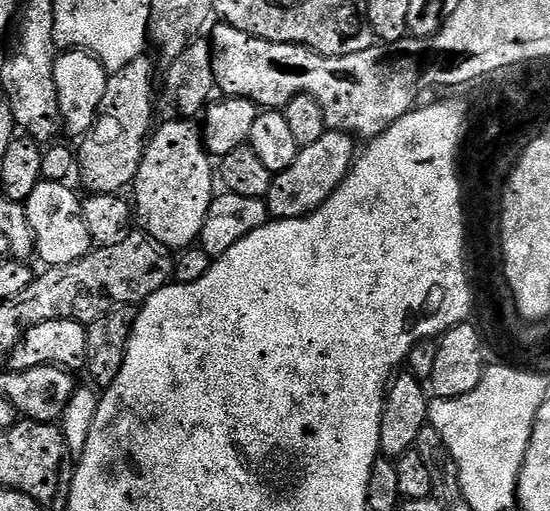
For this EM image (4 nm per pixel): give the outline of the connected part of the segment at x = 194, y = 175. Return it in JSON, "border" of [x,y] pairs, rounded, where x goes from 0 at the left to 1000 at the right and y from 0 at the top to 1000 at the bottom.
{"border":[[[313,233],[302,245],[287,243],[280,250],[265,286],[260,311],[253,319],[249,348],[238,364],[240,399],[255,446],[300,491],[327,491],[360,477],[369,452],[369,429],[391,384],[391,323],[373,294],[373,272],[364,250],[351,247],[344,233]]]}

